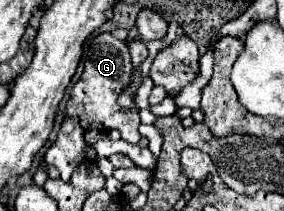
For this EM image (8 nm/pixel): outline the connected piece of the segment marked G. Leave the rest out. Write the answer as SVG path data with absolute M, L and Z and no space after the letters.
M101 33L93 37L85 51L85 69L81 79L73 85L71 97L67 101L67 115L77 117L83 129L109 131L119 129L121 137L129 143L139 143L139 113L123 113L117 107L117 95L131 83L131 55L129 47L113 37L111 33Z

